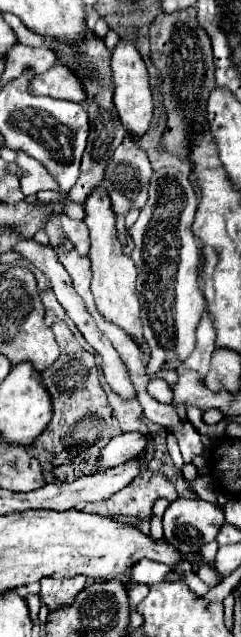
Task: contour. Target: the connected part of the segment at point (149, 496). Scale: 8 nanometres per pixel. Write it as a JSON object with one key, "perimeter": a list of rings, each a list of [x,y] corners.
{"perimeter":[[[147,470],[141,472],[129,486],[119,490],[119,494],[113,494],[109,500],[87,504],[85,512],[103,514],[103,516],[145,518],[153,514],[153,502],[157,498],[167,498],[171,502],[177,500],[175,486],[159,472]]]}

